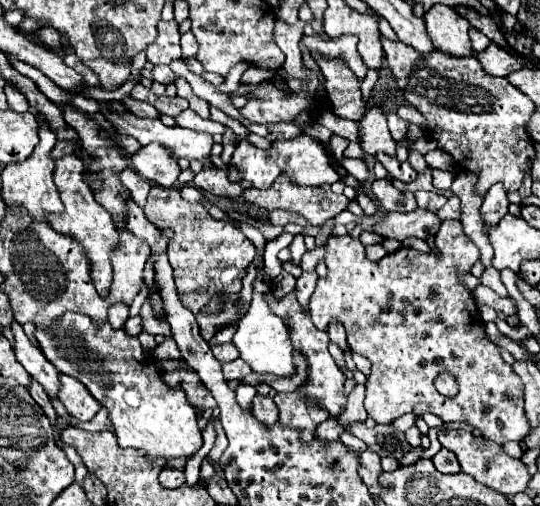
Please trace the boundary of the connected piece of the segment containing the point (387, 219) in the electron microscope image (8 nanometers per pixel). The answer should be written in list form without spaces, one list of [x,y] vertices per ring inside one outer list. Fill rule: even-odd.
[[[416,208],[410,214],[400,214],[400,212],[388,212],[382,214],[376,224],[372,226],[372,232],[384,236],[384,238],[394,238],[394,240],[404,240],[408,236],[416,238],[426,238],[426,232],[436,234],[440,228],[440,220],[436,218],[434,212]]]

